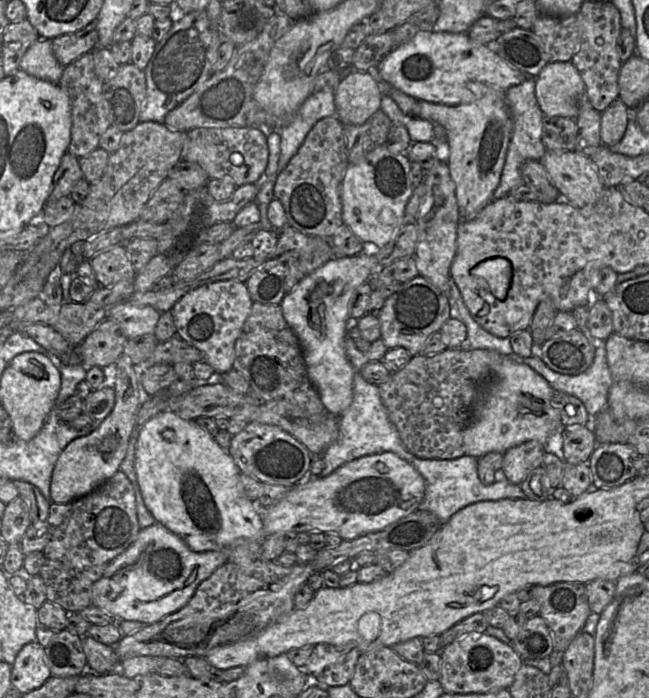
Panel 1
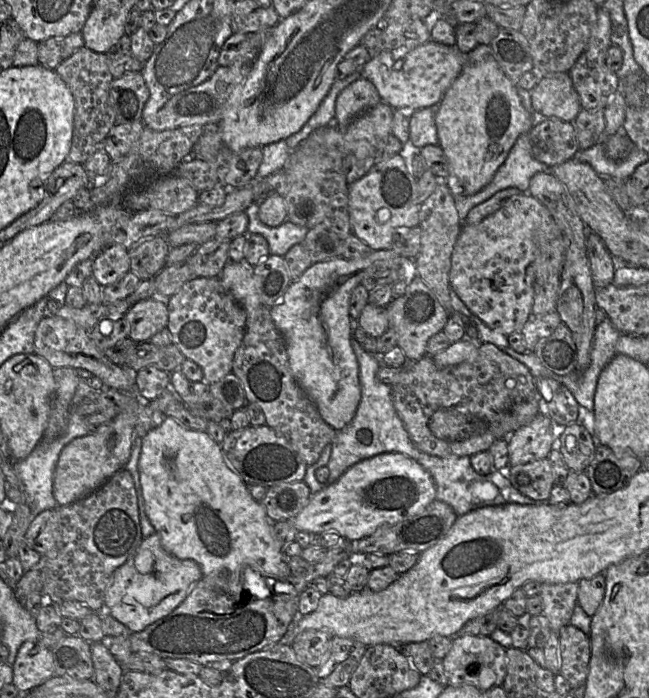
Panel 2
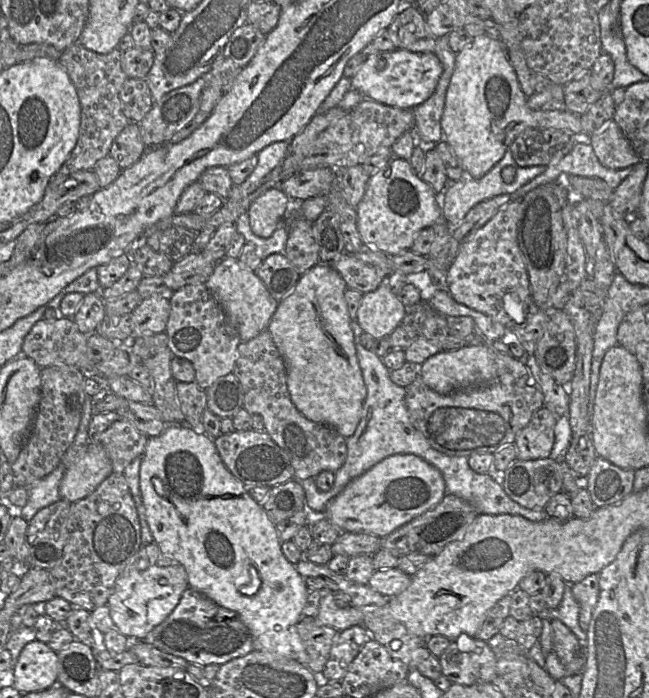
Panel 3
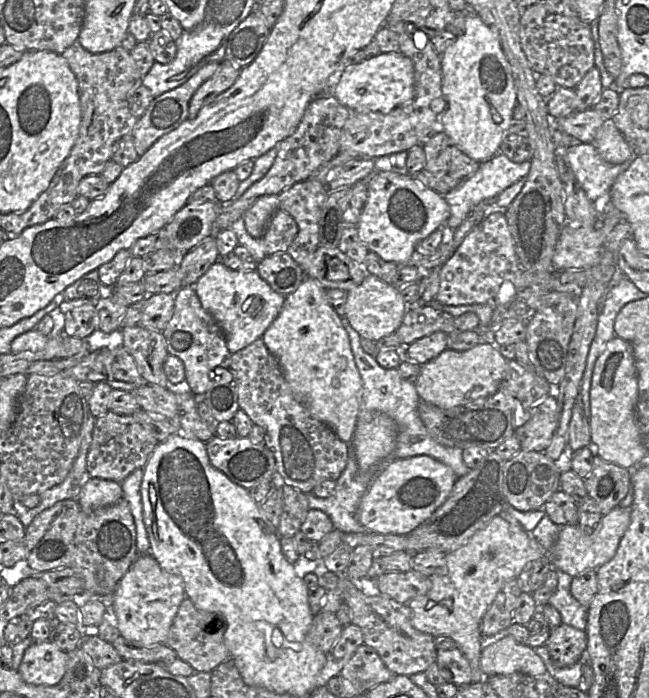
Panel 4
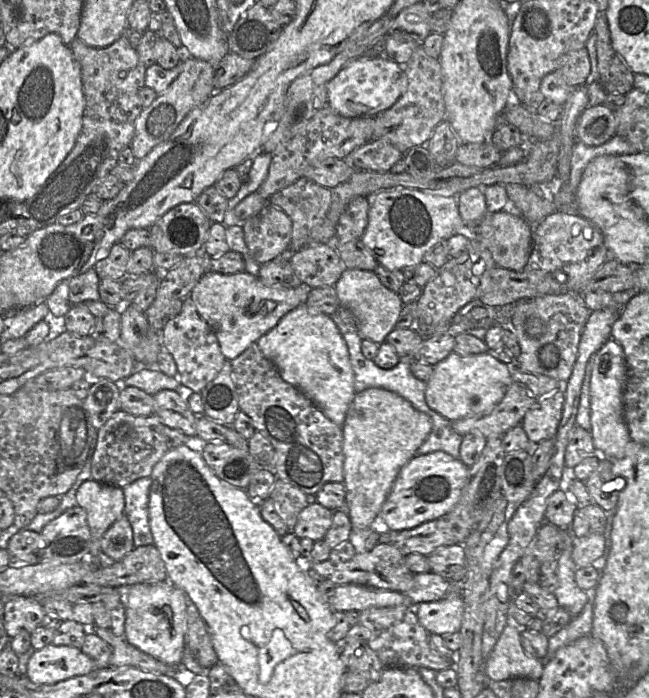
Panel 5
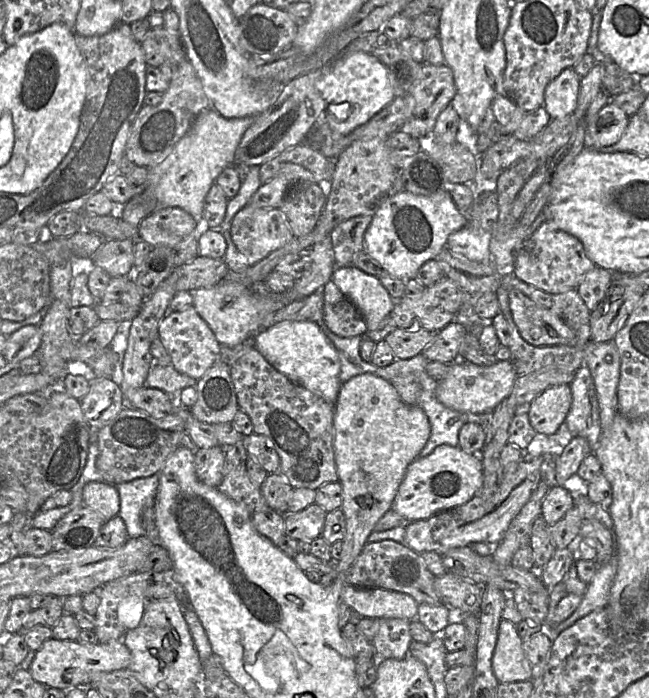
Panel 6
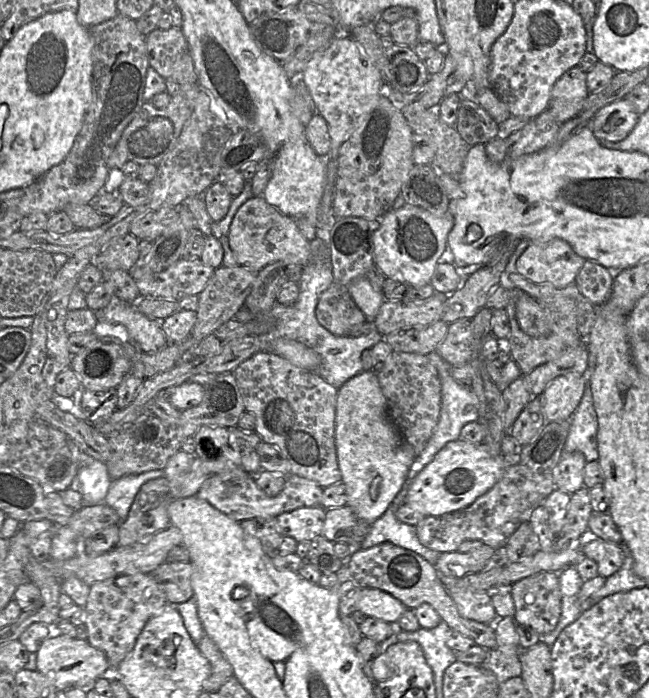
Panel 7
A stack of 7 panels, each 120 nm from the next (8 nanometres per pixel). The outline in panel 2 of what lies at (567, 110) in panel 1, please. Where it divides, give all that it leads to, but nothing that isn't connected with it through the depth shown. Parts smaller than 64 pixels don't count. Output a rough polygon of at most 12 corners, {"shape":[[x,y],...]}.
{"shape":[[569,72],[530,92],[539,117],[573,123],[582,109]]}

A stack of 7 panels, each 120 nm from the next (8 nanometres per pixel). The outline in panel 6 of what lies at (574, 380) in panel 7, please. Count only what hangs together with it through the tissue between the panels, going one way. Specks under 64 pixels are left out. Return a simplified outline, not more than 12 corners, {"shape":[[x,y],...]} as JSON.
{"shape":[[569,384],[546,389],[529,405],[531,426],[555,434],[571,404]]}

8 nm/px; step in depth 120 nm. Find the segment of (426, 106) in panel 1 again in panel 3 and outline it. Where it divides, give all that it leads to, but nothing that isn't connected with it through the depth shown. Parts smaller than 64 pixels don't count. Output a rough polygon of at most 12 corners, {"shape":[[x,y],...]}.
{"shape":[[501,40],[455,55],[441,129],[479,179],[530,128],[580,115],[527,105]]}

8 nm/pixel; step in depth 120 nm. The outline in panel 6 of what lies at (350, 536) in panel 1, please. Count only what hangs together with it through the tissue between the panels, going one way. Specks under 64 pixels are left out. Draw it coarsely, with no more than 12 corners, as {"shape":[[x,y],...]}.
{"shape":[[436,447],[406,469],[391,506],[408,522],[467,503],[481,453]]}

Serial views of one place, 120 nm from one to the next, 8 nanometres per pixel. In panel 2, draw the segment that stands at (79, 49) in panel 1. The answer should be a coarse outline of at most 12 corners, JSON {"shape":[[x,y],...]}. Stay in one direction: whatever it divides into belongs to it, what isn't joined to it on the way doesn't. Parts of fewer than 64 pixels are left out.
{"shape":[[80,32],[38,43],[38,61],[56,70],[84,47]]}

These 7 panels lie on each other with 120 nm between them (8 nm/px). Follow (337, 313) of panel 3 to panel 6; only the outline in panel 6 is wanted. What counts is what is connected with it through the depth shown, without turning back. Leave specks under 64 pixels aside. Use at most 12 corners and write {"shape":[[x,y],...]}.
{"shape":[[279,322],[254,348],[335,404],[339,355],[317,323]]}

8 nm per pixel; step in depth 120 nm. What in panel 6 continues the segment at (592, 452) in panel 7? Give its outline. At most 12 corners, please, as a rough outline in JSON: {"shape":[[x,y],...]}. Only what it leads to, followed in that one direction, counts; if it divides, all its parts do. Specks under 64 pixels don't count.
{"shape":[[583,364],[571,382],[565,425],[596,449],[600,410],[590,369]]}

